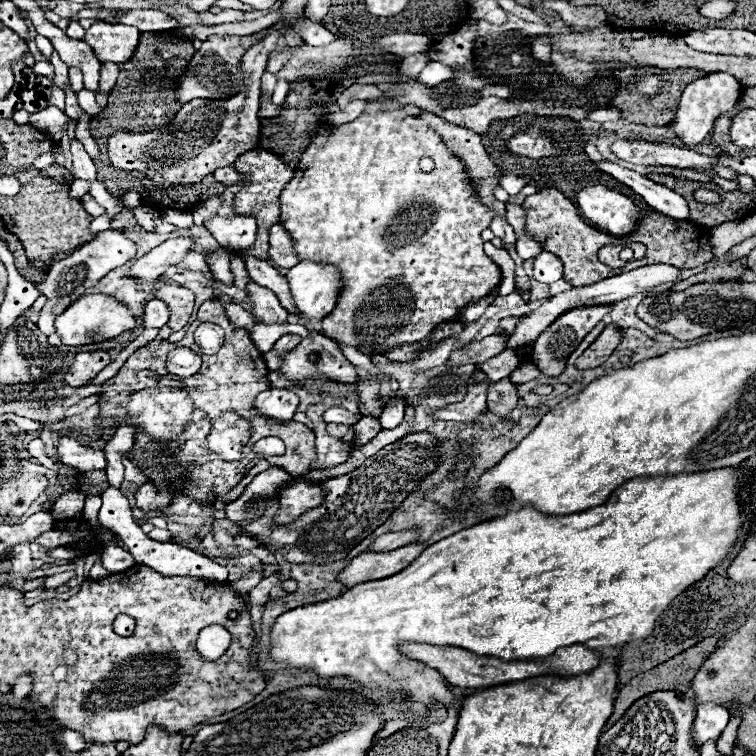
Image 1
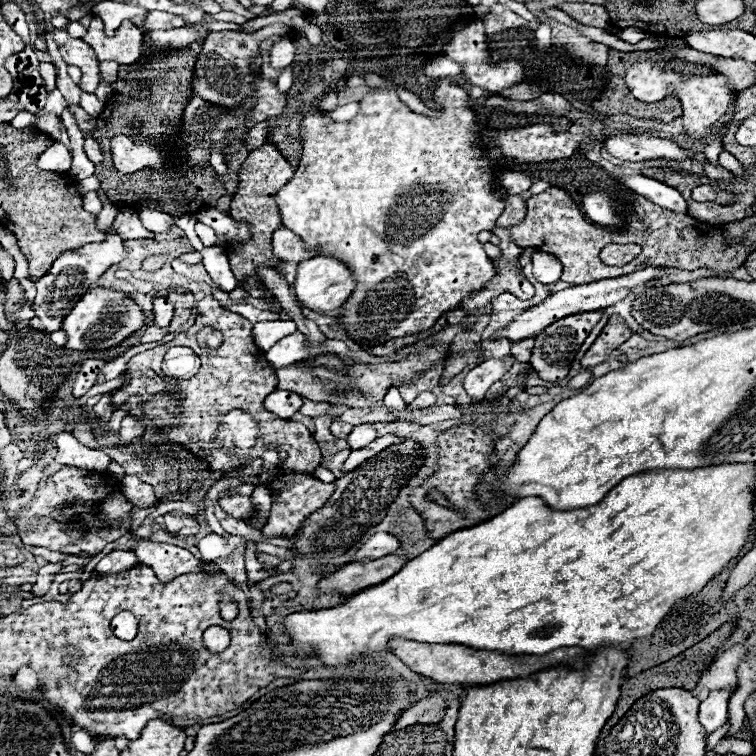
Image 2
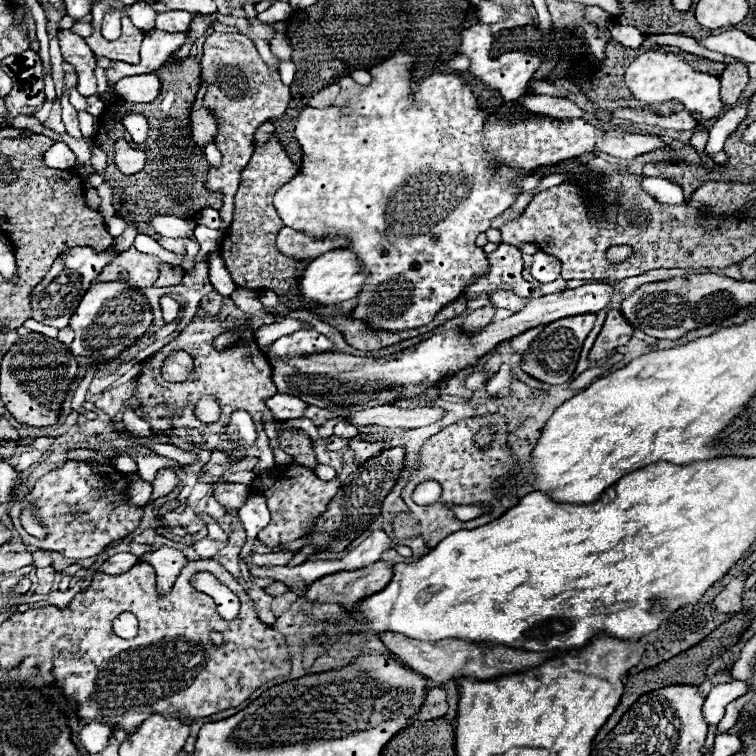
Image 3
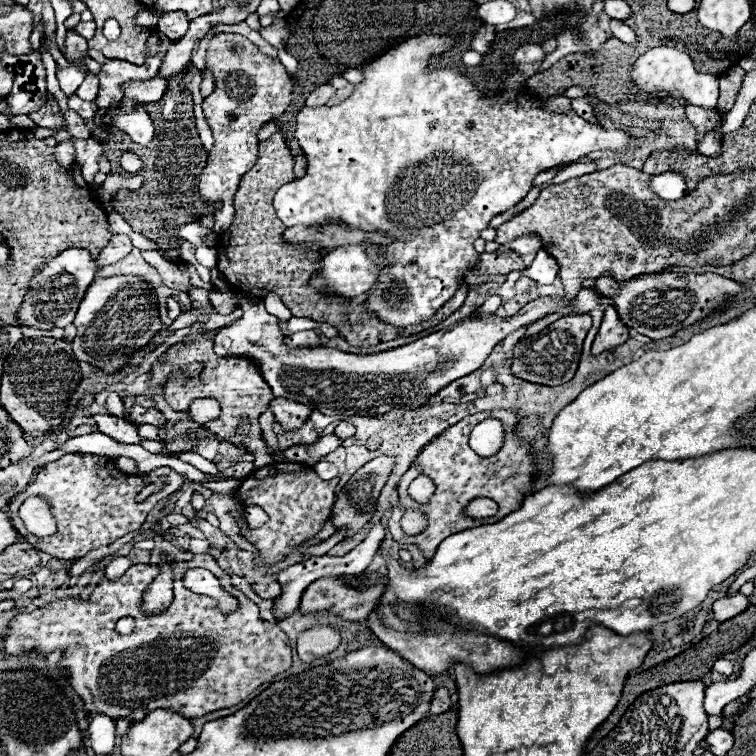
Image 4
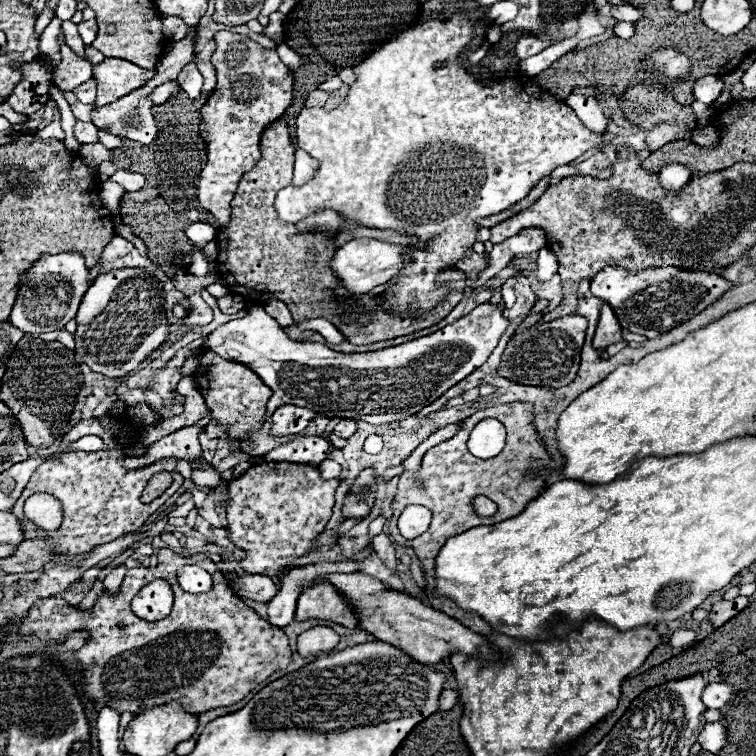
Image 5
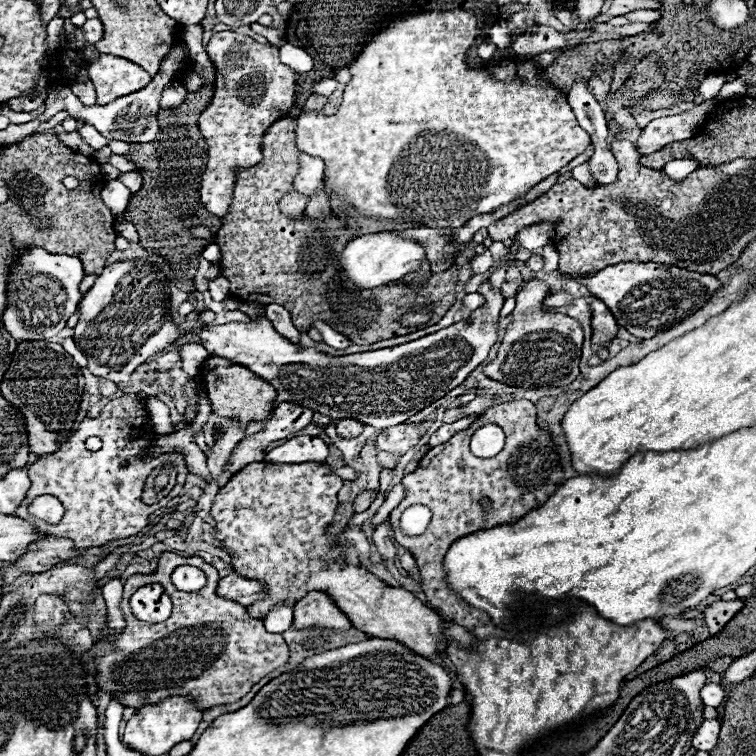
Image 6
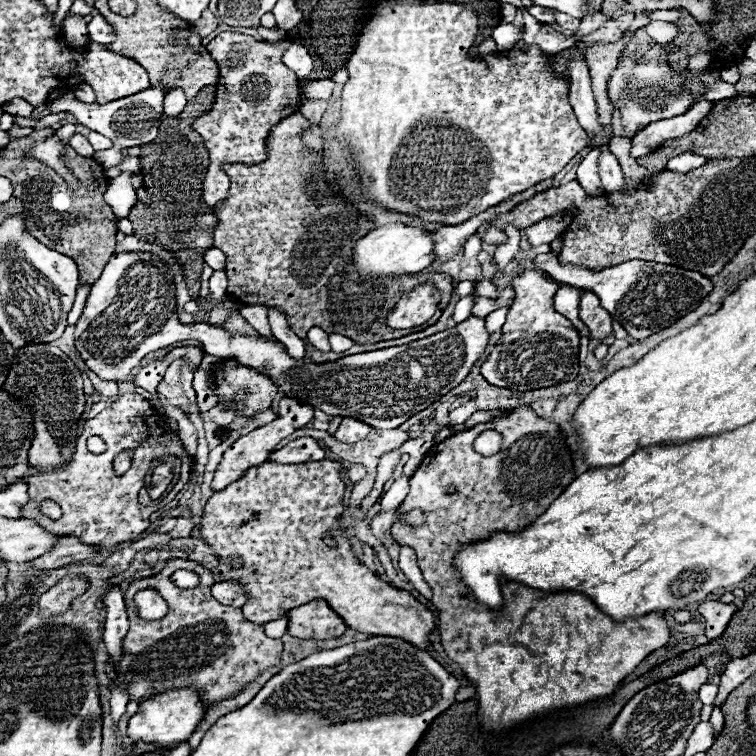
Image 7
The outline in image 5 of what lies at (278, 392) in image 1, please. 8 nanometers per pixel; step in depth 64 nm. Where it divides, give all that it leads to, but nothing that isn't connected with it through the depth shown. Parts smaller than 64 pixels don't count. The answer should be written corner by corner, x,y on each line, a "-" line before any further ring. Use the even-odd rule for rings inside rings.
284,404
272,416
272,432
278,434
278,436
298,434
298,432
302,432
308,426
308,422
314,416
316,416
314,410
304,410
302,406

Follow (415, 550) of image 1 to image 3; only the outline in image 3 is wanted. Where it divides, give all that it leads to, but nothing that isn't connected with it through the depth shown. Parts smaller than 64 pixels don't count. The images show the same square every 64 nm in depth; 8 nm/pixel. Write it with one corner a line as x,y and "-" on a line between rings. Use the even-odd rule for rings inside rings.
374,562
358,570
342,570
312,582
306,590
308,600
336,602
342,608
354,608
356,602
386,586
392,578
394,562

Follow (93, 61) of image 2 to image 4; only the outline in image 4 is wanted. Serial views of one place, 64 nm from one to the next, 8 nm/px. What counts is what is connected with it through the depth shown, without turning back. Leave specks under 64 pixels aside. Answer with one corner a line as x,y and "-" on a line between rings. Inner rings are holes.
68,30
66,32
66,40
64,40
64,48
66,48
66,60
68,62
74,62
74,64
78,64
78,66
82,66
82,68
86,68
86,58
88,58
88,44
86,44
86,40
80,36
80,34
76,34
74,30
-
86,68
86,78
80,84
80,88
76,90
76,94
82,100
88,100
88,102
92,102
96,98
96,94
98,94
98,78
96,78
96,74
90,74
88,68

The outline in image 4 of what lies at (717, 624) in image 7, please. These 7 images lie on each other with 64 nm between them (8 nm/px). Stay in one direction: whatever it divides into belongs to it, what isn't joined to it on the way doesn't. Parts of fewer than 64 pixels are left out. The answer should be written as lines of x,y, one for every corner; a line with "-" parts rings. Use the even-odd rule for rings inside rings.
736,592
736,594
724,594
722,598
718,598
714,604
712,604
712,612
714,612
714,618
718,622
724,622
728,618
734,618
736,614
744,612
748,606
748,596

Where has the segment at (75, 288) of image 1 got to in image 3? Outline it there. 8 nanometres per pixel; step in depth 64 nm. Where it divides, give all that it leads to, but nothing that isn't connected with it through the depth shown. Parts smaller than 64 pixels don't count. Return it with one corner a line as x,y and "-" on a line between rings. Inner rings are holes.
110,246
102,252
96,252
94,248
70,248
66,252
62,252
52,268
48,270
48,274
44,276
44,280
34,286
34,298
30,302
32,306
32,318
46,324
46,326
52,326
52,328
66,328
68,322
70,322
70,316
72,312
76,310
80,298
84,296
84,292
92,286
92,282
96,280
96,276
102,272
104,266
108,266
114,258
118,256
118,252

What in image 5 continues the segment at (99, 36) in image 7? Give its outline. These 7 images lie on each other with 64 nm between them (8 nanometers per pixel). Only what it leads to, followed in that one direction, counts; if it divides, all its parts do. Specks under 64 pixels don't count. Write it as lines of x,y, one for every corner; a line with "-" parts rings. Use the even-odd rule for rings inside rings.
94,20
80,22
80,24
78,24
78,34
80,34
80,38
84,40
84,44
90,44
90,42
94,42
94,38
96,38
96,32
98,32
98,26
96,26
96,22
94,22

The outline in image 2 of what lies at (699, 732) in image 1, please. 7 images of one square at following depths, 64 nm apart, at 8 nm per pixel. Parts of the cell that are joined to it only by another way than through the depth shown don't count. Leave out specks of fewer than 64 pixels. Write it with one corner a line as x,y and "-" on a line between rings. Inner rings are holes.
714,690
710,692
710,696
700,704
700,712
698,712
698,720
706,732
706,736
710,736
712,732
716,732
720,726
726,724
728,720
728,700
730,700
732,690

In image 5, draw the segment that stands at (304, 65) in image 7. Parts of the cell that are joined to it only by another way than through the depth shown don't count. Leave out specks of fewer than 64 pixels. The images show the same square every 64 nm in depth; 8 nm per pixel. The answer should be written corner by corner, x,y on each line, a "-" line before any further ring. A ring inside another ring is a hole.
280,44
280,46
276,48
276,52
278,52
280,60
282,60
290,70
296,70
298,66
304,64
304,58
302,58
300,54
296,54
292,48
288,48
286,44

